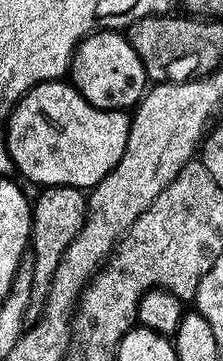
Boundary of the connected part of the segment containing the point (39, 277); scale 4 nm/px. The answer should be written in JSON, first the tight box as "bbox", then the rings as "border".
{"bbox":[26,188,88,326],"border":[[[45,188],[39,194],[41,196],[37,200],[35,197],[32,209],[30,252],[34,256],[34,298],[30,302],[30,310],[26,310],[28,326],[38,323],[42,318],[54,274],[58,274],[58,262],[62,262],[62,254],[70,250],[70,242],[78,238],[88,213],[88,196],[79,188]]]}

